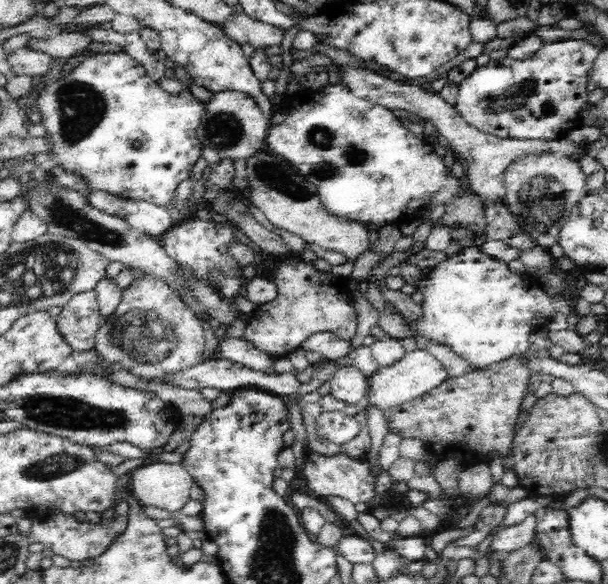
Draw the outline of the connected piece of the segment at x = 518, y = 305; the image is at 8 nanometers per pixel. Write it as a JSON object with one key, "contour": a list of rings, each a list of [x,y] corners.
{"contour":[[[477,246],[463,247],[422,278],[419,284],[419,290],[423,294],[422,318],[408,322],[408,328],[419,337],[448,346],[476,370],[488,370],[498,362],[524,354],[532,349],[529,343],[532,332],[536,331],[536,326],[547,324],[546,318],[556,310],[558,302],[543,289],[516,286],[514,278],[516,273],[504,261],[490,258]]]}

